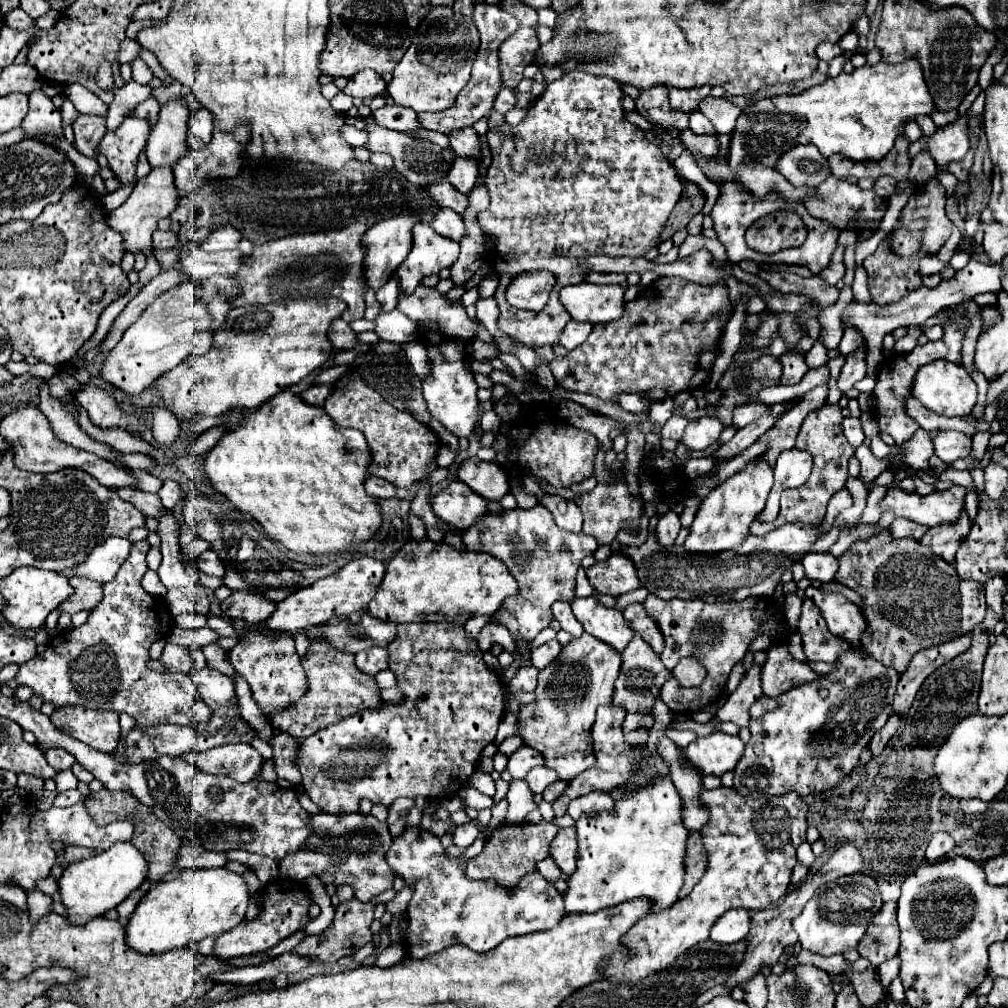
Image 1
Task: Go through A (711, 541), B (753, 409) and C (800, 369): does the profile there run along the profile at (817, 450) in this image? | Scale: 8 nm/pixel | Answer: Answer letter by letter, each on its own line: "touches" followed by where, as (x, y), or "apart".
A: touches (750, 526)
B: apart
C: apart

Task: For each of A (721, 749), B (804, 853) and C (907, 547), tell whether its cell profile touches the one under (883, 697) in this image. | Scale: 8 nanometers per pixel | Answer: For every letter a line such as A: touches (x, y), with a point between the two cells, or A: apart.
A: touches (741, 757)
B: apart
C: touches (879, 660)

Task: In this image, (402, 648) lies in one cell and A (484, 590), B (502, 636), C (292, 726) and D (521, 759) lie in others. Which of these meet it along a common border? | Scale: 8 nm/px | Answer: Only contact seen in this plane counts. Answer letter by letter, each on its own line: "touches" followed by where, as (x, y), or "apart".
A: touches (431, 621)
B: touches (478, 646)
C: touches (342, 719)
D: apart

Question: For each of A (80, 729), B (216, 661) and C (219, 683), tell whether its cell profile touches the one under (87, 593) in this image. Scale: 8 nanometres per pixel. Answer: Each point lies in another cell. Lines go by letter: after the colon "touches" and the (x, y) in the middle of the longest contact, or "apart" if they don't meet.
A: apart
B: apart
C: apart

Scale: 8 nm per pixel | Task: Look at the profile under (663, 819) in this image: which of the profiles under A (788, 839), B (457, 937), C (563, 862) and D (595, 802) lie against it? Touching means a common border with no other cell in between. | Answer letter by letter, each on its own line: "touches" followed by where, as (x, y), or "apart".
A: touches (664, 909)
B: touches (562, 903)
C: touches (576, 851)
D: touches (598, 812)

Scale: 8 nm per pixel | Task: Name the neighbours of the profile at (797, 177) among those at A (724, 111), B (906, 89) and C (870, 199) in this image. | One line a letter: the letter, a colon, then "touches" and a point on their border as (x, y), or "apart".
A: apart
B: touches (803, 144)
C: touches (822, 181)

